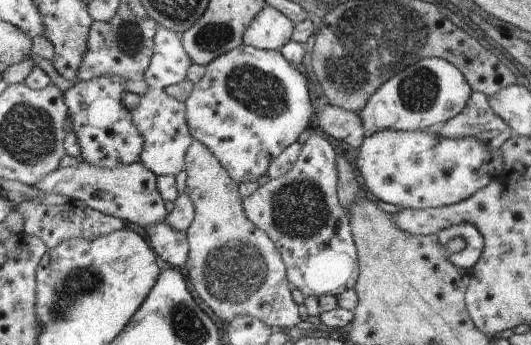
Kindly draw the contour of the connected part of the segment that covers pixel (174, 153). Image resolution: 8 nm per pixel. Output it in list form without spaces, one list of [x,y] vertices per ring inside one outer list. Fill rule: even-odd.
[[[164,27],[158,28],[154,44],[150,66],[143,74],[143,79],[148,84],[148,92],[140,95],[138,106],[132,110],[132,120],[136,122],[136,128],[143,132],[142,164],[151,169],[156,176],[176,176],[185,170],[187,151],[193,143],[192,132],[188,132],[184,120],[184,102],[172,98],[167,92],[167,87],[184,82],[187,79],[187,70],[193,63],[183,47],[182,37],[176,32]]]

